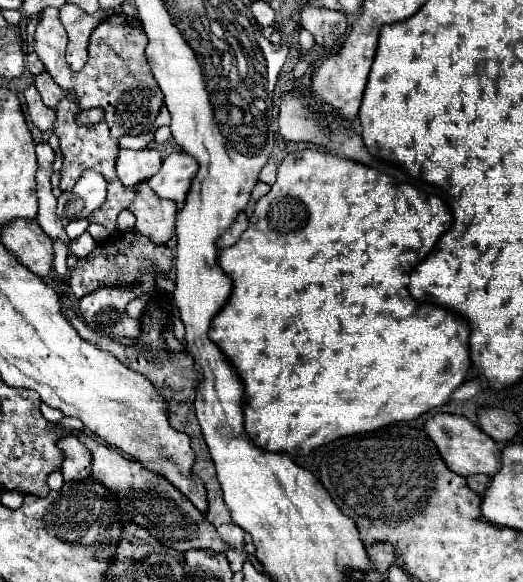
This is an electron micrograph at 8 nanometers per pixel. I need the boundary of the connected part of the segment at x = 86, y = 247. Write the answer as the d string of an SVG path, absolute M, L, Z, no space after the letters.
M85 231L81 237L73 239L71 245L69 245L71 253L73 253L77 258L86 257L95 249L95 239Z

